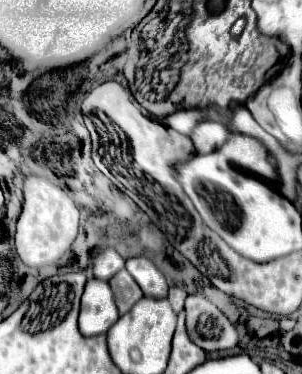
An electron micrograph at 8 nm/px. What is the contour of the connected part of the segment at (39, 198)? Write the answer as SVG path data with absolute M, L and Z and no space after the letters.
M30 176L24 182L24 204L16 224L16 252L26 266L38 268L54 264L72 246L78 234L80 210L72 198L46 178Z

